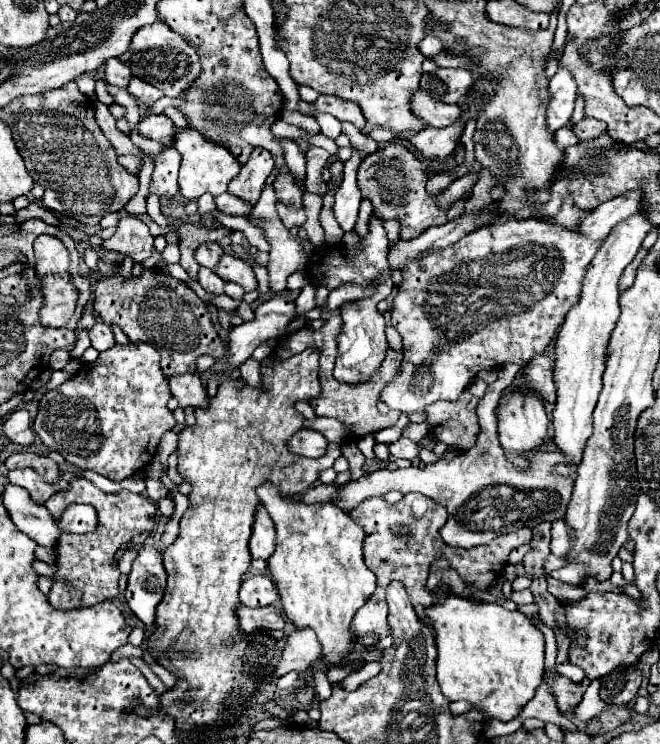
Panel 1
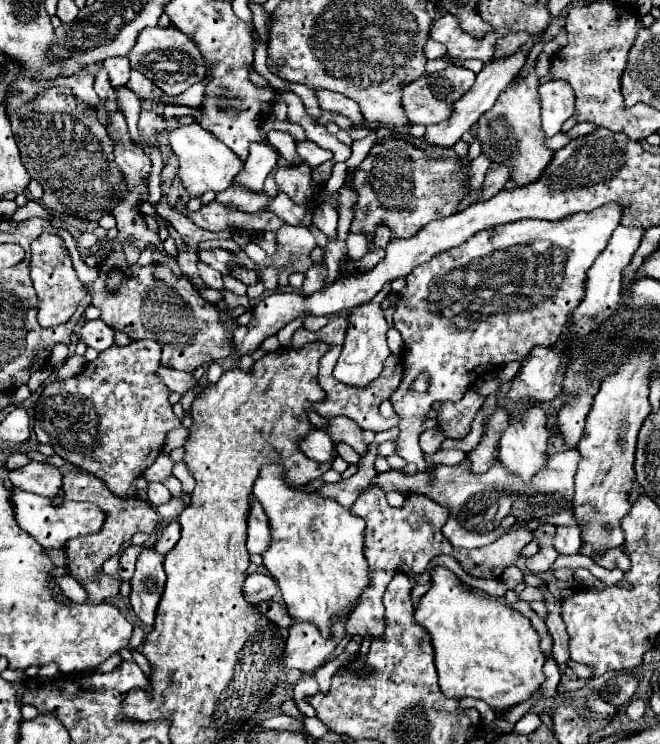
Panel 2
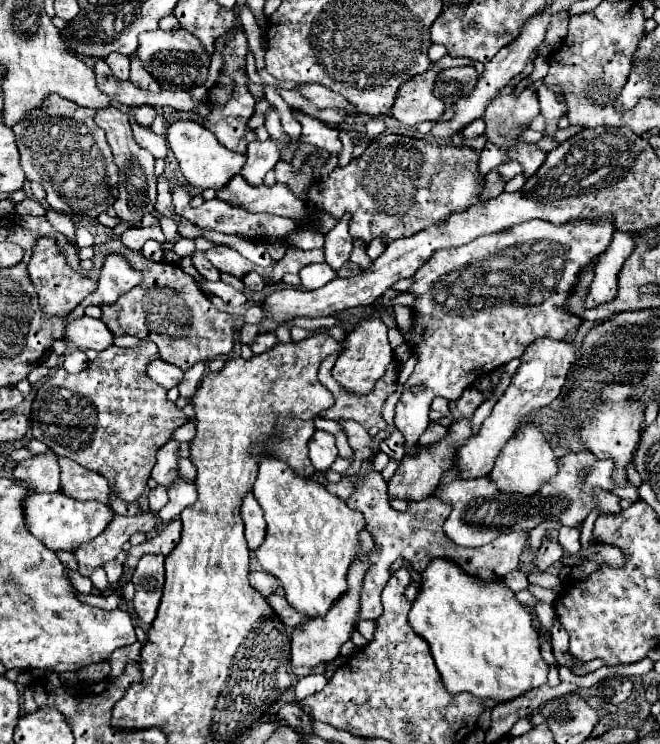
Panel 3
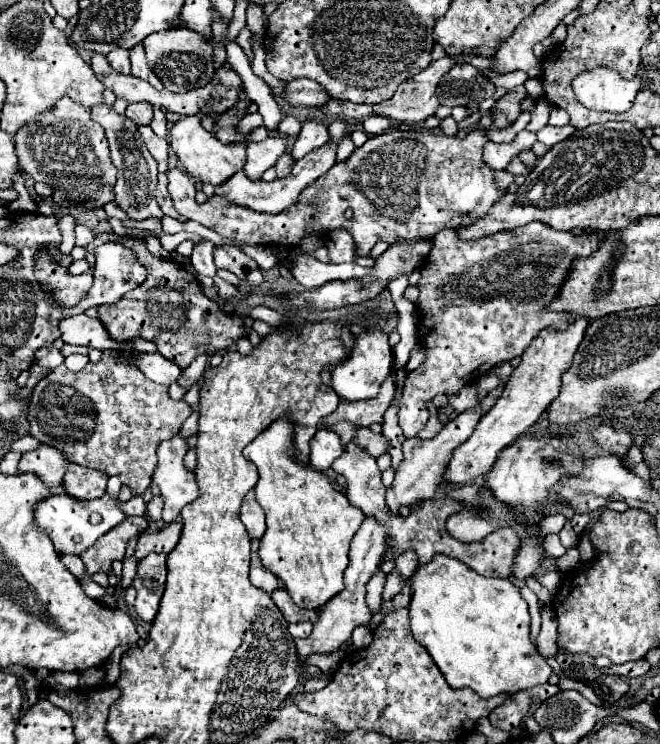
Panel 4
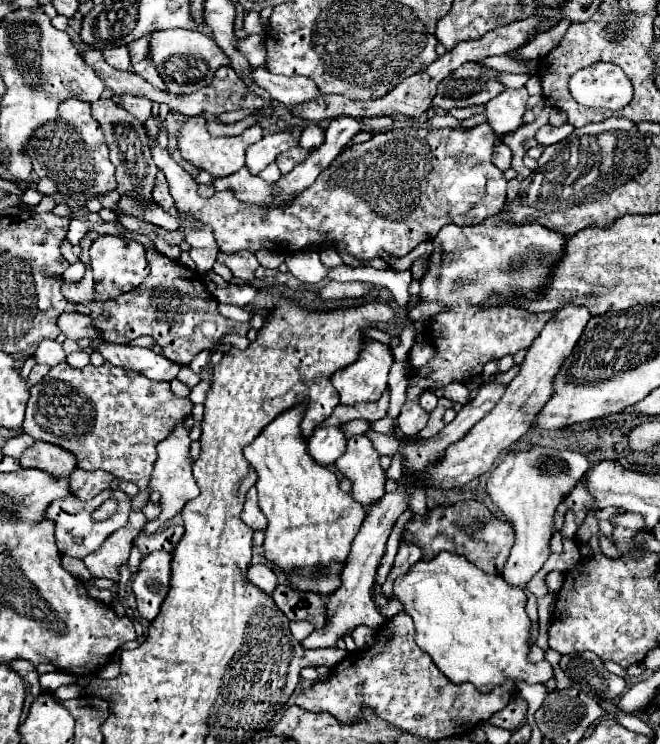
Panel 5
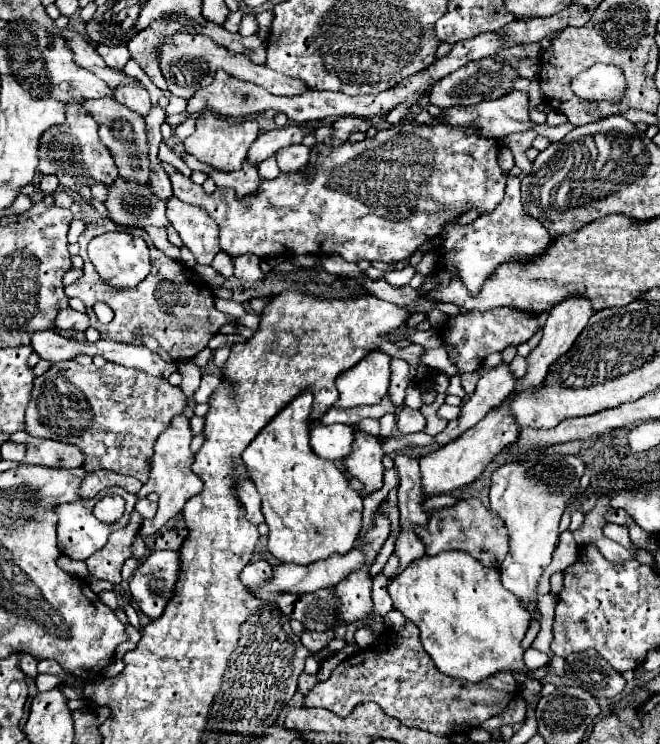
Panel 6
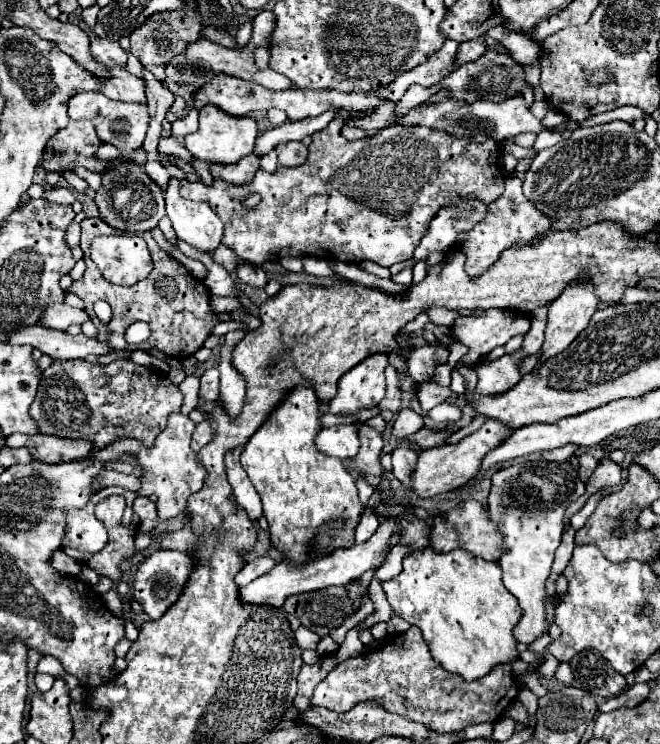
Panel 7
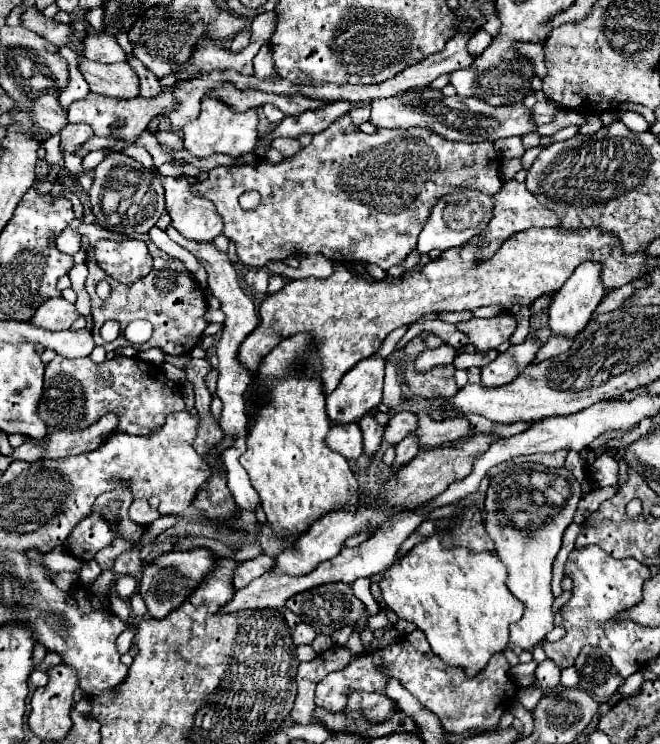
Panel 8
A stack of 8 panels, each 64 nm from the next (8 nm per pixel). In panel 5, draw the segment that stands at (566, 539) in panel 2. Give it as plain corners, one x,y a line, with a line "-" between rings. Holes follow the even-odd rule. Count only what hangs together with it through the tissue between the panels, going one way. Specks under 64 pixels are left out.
568,510
568,512
566,512
566,522
564,522
564,528
562,528
562,536
564,536
564,538
574,538
576,528
578,528
578,524
576,524
574,512

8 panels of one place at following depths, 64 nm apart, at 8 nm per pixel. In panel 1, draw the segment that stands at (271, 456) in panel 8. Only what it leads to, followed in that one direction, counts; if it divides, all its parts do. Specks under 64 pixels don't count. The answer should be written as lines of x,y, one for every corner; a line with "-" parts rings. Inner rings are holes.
264,482
256,488
258,498
266,506
274,526
276,526
276,550
268,558
268,568
272,572
272,578
276,582
276,590
280,594
284,614
286,618
298,626
298,628
312,628
324,648
322,660
330,666
342,666
344,656
352,650
354,634
350,634
350,622
356,610
366,602
370,592
376,590
376,576
366,566
362,558
362,540
364,530
360,524
356,524
342,508
338,508
332,502
326,504
306,504
300,498
284,496
274,484

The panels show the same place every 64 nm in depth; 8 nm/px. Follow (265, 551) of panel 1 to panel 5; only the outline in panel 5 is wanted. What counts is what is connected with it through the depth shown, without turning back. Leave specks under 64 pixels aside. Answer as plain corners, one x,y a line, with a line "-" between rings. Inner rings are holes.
254,486
246,492
246,502
244,502
244,510
242,510
242,520
244,520
252,530
266,528
266,518
264,518
264,514
262,514
262,510
258,508
258,494
256,494
256,488
254,488

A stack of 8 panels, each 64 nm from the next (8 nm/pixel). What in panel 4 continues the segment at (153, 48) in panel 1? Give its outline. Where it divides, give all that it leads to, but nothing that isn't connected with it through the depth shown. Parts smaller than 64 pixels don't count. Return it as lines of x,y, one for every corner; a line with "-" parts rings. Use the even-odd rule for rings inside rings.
184,26
164,32
154,32
146,36
142,44
150,68
158,74
158,78
164,82
164,88
170,92
188,92
194,88
202,88
212,80
216,72
212,42
206,40
202,34
188,30

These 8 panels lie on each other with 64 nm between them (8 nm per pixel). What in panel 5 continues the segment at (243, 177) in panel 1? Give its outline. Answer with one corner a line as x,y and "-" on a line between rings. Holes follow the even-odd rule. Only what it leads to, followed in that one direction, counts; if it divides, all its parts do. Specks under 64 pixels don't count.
278,130
274,134
266,134
256,144
248,146
246,150
246,166
252,174
258,174
264,170
270,162
276,160
276,156
292,146
296,146
298,140
292,130

